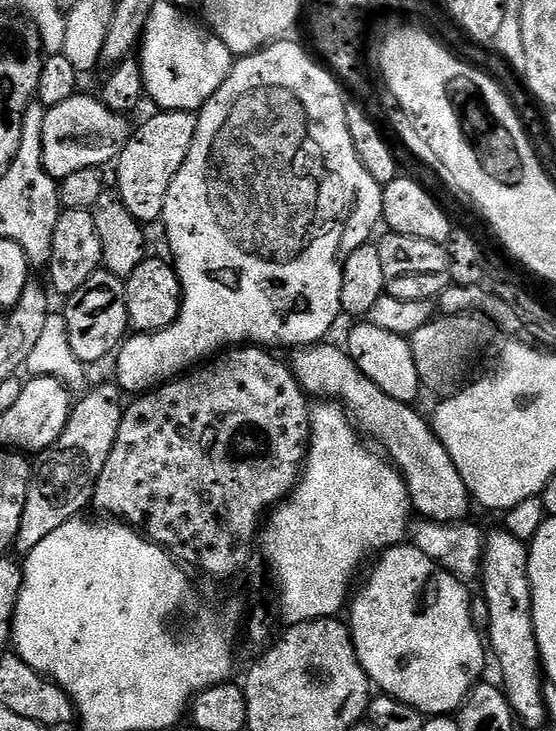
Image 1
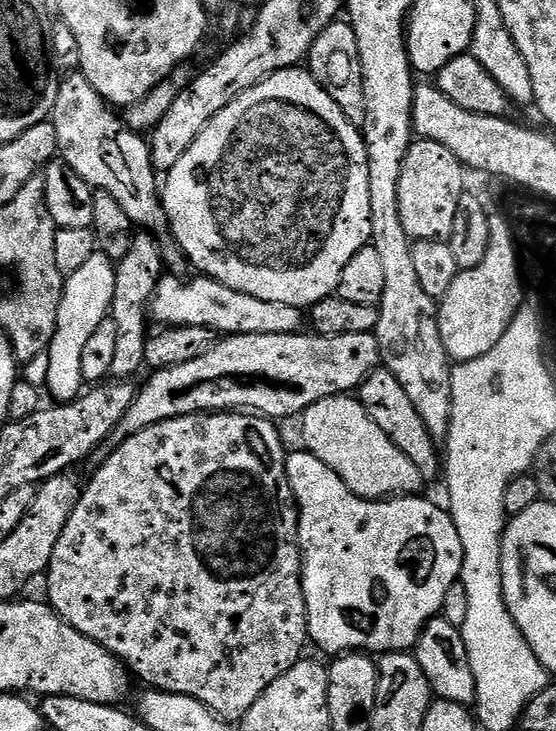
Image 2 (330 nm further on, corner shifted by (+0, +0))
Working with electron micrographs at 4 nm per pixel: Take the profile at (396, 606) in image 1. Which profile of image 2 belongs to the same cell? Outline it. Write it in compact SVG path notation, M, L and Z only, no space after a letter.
M307 450L300 452L289 451L287 453L284 470L288 475L288 485L294 497L294 503L298 509L298 543L300 545L300 581L304 587L306 598L306 614L308 615L308 639L314 645L317 644L324 652L331 654L383 654L385 652L406 652L415 649L420 632L428 625L428 621L435 620L443 613L446 602L446 590L454 586L460 579L462 570L462 541L458 538L458 528L454 526L452 516L447 507L435 504L432 500L423 500L420 494L397 494L383 500L364 500L356 496L314 454Z

